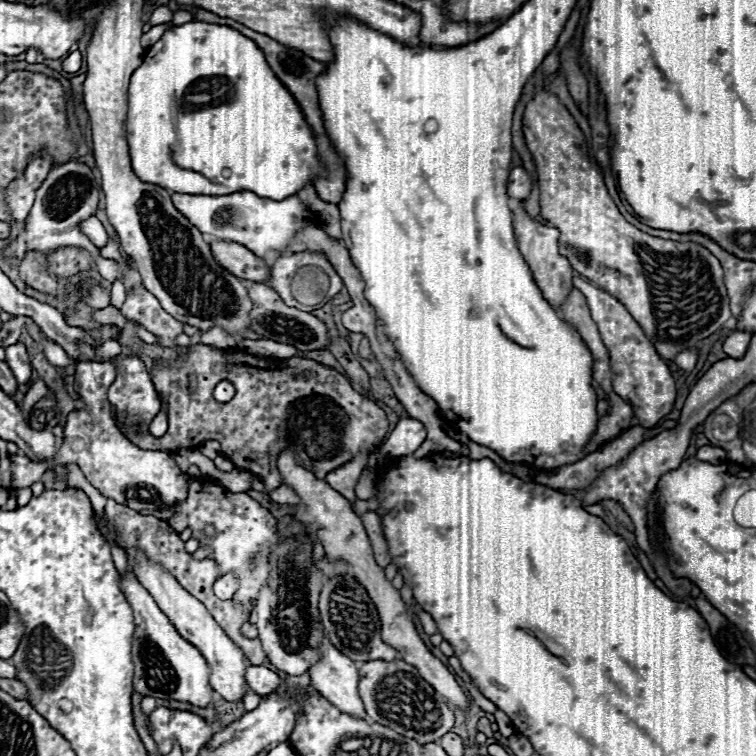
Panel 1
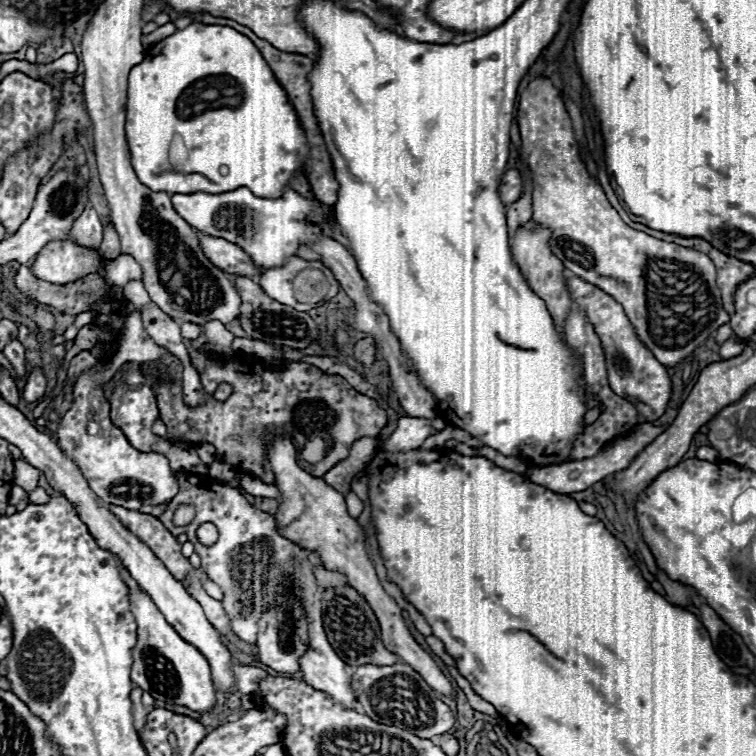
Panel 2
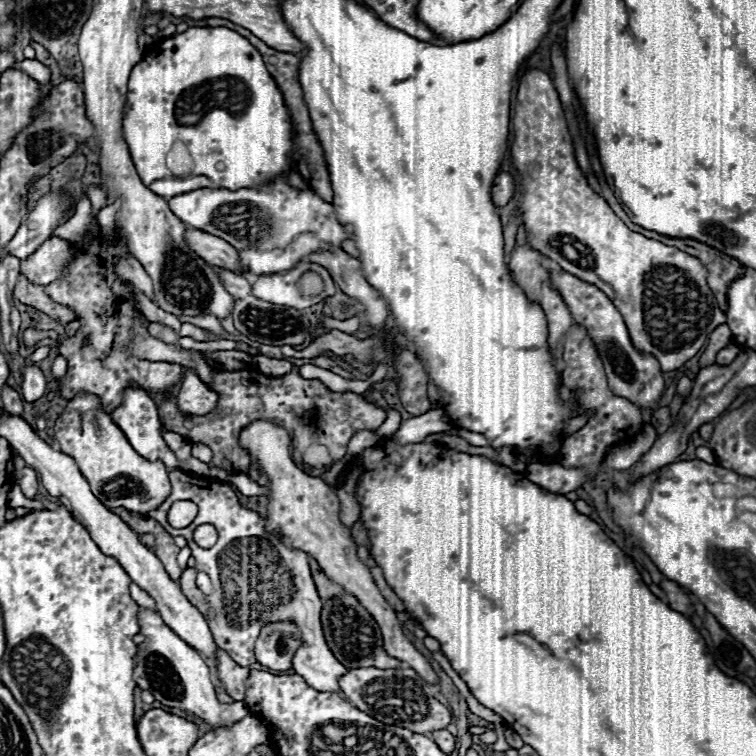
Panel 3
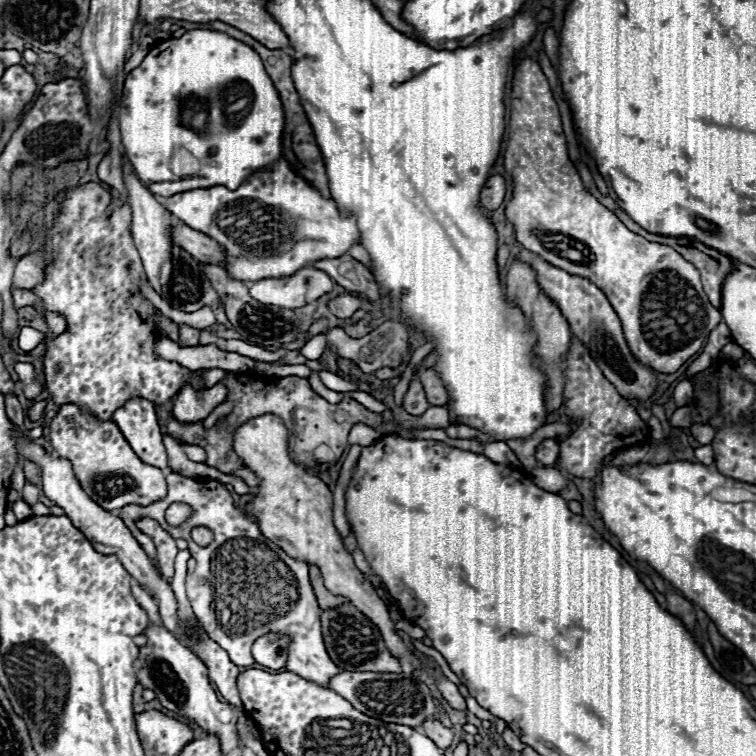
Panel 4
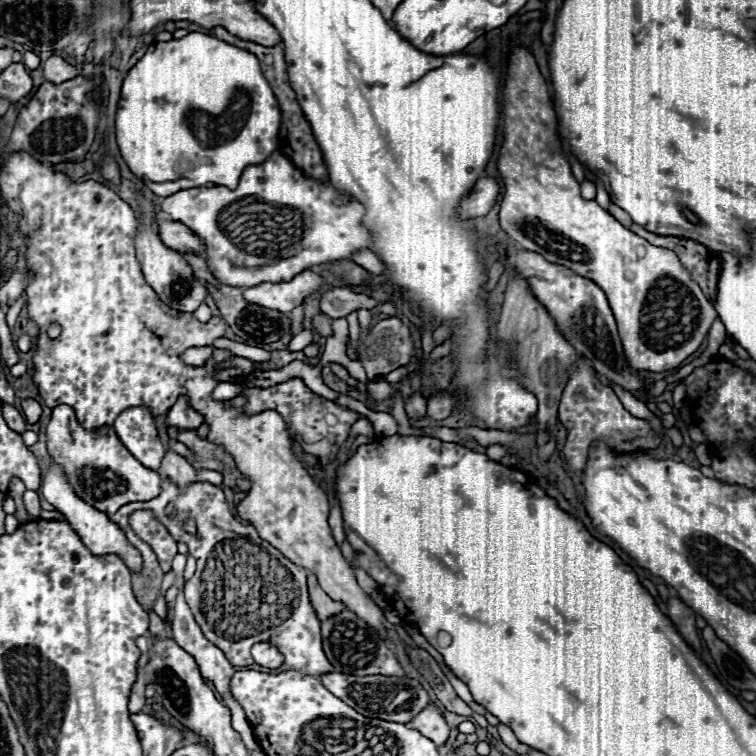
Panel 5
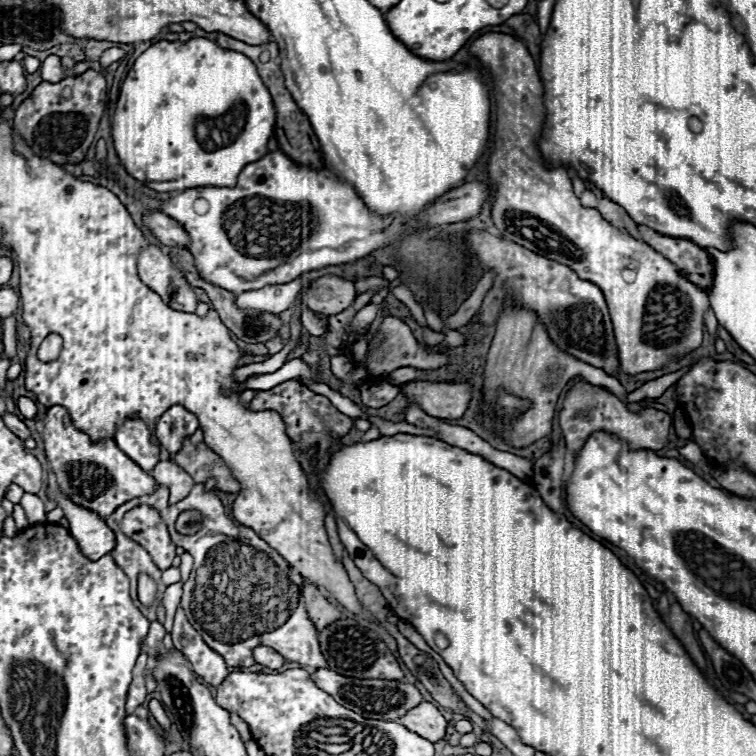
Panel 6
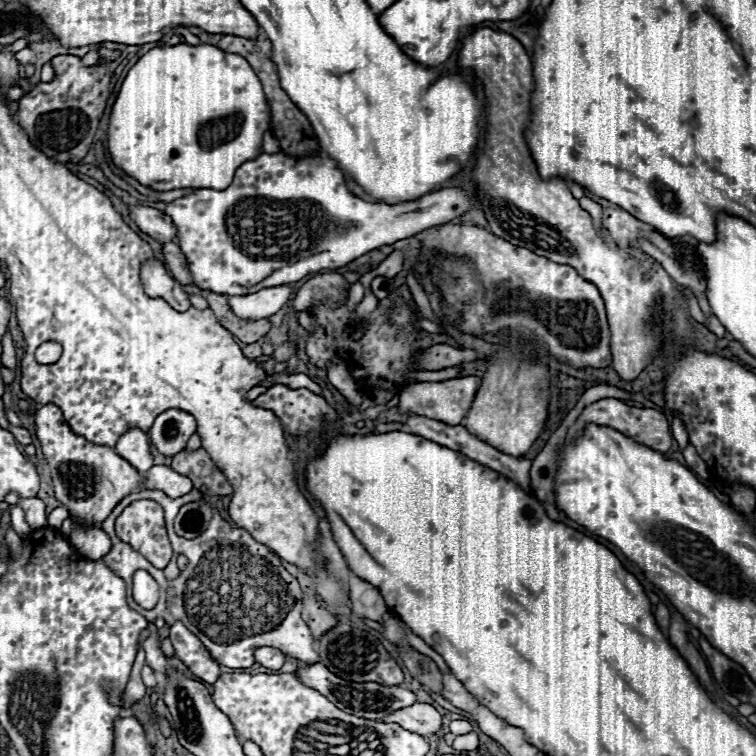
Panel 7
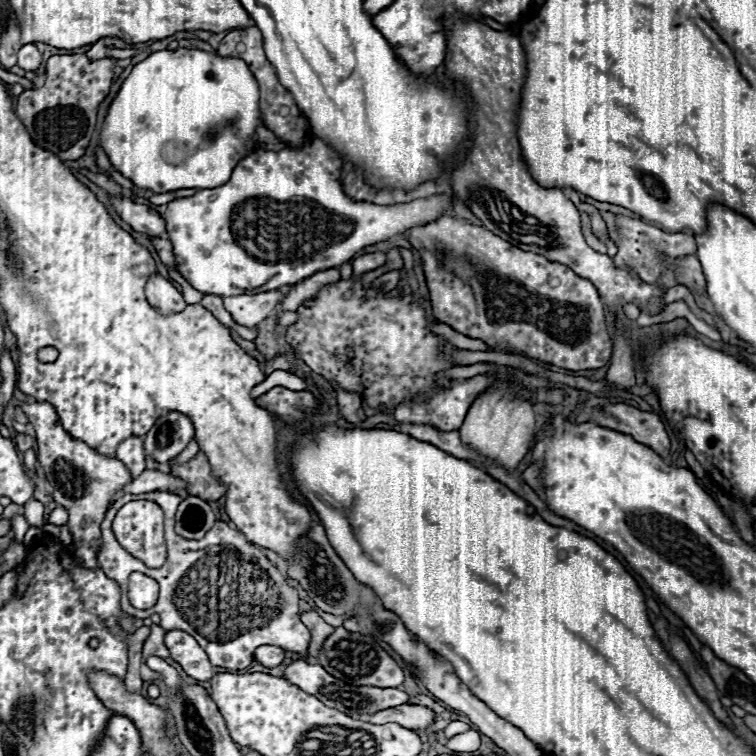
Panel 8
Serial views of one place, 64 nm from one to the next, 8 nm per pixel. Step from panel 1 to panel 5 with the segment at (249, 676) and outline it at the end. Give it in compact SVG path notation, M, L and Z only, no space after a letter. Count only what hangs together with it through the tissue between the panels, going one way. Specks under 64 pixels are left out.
M176 554L174 564L172 564L172 570L174 570L174 574L176 574L174 586L178 588L178 596L176 596L176 602L174 602L174 620L172 620L174 640L176 640L186 652L190 652L190 654L194 656L194 660L196 660L196 664L198 664L202 676L204 676L206 680L210 680L210 682L214 684L214 688L224 696L224 704L232 710L232 714L242 714L240 704L238 704L238 702L232 698L232 694L230 694L230 680L232 680L236 668L226 660L224 652L222 652L220 648L216 648L216 646L202 634L200 626L198 626L196 620L194 620L194 614L190 612L190 608L188 608L188 604L186 604L186 600L184 600L184 590L182 590L182 588L184 588L184 566L186 566L186 558L188 558L188 554Z

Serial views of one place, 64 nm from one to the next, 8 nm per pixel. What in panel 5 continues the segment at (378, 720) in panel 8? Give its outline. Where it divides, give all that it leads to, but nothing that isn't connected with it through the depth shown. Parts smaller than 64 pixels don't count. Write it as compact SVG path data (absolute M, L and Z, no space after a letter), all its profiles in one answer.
M434 704L428 706L424 712L420 712L420 716L416 716L410 722L410 726L420 730L424 736L428 736L436 746L444 746L450 736L450 728Z

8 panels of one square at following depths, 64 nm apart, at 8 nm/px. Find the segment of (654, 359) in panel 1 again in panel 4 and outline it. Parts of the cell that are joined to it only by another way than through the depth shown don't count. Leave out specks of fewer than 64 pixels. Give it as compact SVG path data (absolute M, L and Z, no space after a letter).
M530 258L530 264L532 264L532 268L536 268L540 286L544 288L544 292L548 292L548 296L552 296L552 300L556 300L556 304L560 304L560 310L564 312L564 316L572 328L572 334L584 342L584 346L590 350L592 358L602 368L604 376L616 386L616 390L624 398L632 396L632 400L646 402L658 390L656 370L646 364L640 364L632 356L632 352L626 344L624 332L622 332L620 318L614 312L614 308L610 306L604 292L600 288L596 288L590 280L572 276L572 274L564 272L562 268L548 264L542 258Z

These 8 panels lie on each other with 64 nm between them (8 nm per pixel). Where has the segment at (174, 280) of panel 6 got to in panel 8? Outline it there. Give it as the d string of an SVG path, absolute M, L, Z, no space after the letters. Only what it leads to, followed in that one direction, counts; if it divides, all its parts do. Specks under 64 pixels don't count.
M154 272L148 282L146 282L146 298L152 306L156 306L162 312L182 312L186 308L184 296L176 290L176 286L160 276L158 272Z

